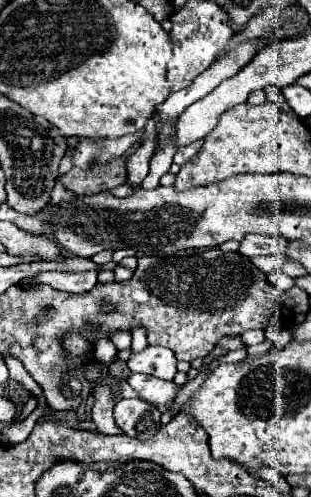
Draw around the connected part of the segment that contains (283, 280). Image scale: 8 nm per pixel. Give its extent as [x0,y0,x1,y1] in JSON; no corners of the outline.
[267,272,295,292]

